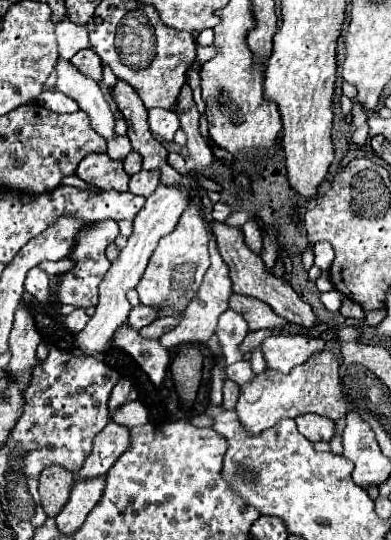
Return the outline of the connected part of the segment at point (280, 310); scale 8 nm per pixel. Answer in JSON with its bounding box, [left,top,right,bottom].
[211,223,315,327]

